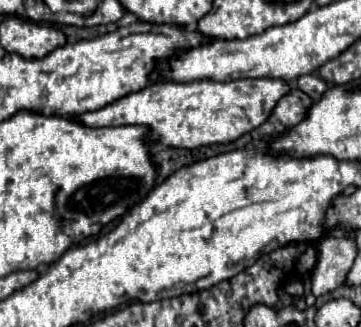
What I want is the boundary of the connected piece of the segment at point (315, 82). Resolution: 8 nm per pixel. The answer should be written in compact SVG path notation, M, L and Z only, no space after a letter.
M313 72L313 74L307 74L307 76L301 76L297 80L297 86L307 92L307 96L311 96L313 100L321 100L321 96L327 92L327 82L321 78L321 74Z

